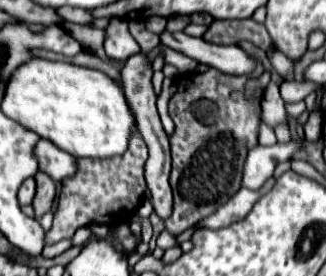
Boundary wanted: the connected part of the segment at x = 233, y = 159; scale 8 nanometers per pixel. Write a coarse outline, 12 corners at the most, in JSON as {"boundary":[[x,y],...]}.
{"boundary":[[179,73],[173,235],[239,189],[257,145],[251,75]]}

